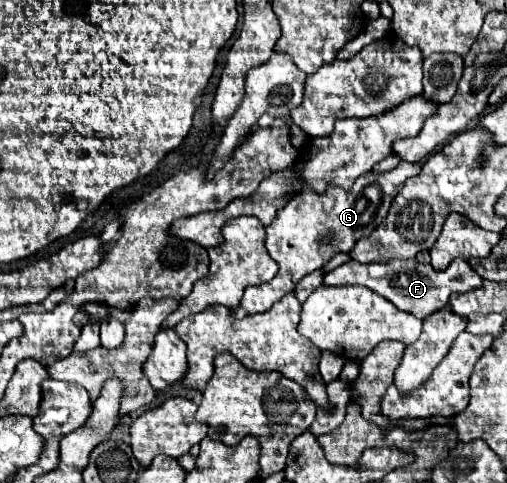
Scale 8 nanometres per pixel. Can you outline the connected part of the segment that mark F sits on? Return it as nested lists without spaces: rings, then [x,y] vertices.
[[[350,259],[324,277],[324,285],[364,285],[392,301],[400,311],[414,313],[418,319],[424,319],[426,315],[446,307],[452,293],[466,293],[480,287],[480,283],[480,275],[476,275],[464,259],[454,259],[444,271],[434,271],[428,263],[420,263],[416,259],[388,263],[356,263],[354,259]]]

